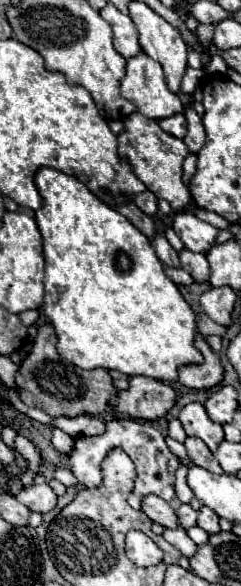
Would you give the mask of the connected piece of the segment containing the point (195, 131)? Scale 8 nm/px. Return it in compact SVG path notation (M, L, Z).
M186 108L186 120L188 120L188 134L184 136L184 144L188 146L188 150L192 154L198 154L206 142L206 134L204 134L204 126L200 116L196 114L196 110Z

